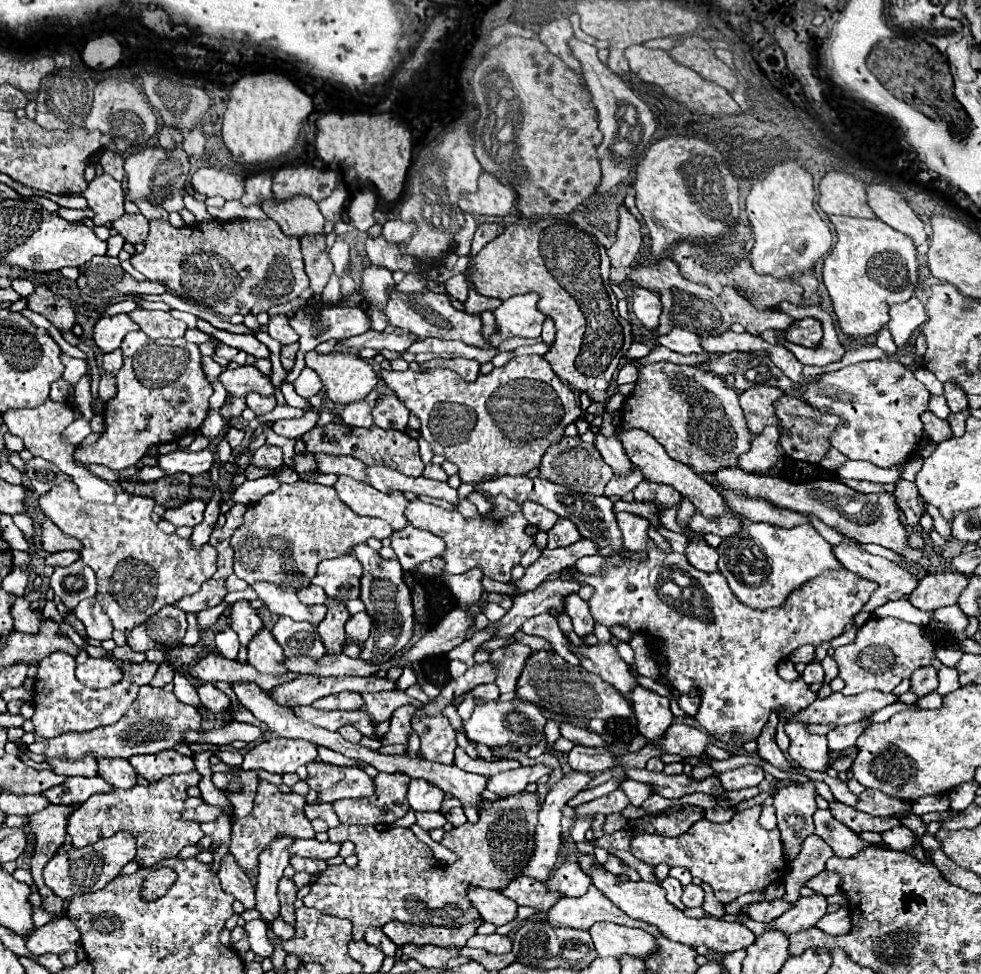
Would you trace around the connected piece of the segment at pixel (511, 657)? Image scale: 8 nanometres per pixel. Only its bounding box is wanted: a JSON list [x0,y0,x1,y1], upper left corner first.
[489,643,531,693]

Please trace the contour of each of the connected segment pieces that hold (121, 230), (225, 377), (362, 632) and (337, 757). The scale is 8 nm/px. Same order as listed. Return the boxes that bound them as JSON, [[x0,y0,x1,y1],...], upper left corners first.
[[111,213,149,245],[217,365,275,421],[345,611,371,645],[316,746,364,769]]

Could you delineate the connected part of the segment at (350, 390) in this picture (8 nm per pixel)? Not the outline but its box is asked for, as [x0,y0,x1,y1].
[305,351,379,405]

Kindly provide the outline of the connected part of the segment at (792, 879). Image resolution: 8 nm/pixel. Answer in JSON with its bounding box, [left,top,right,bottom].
[785,835,833,903]

